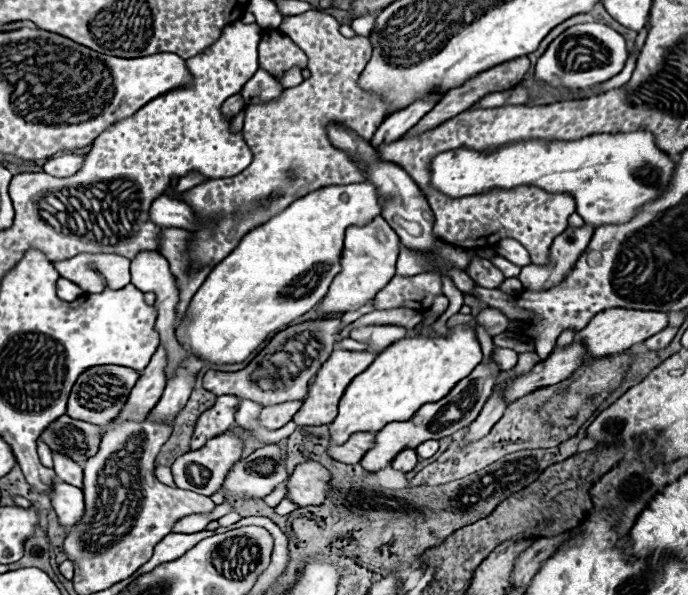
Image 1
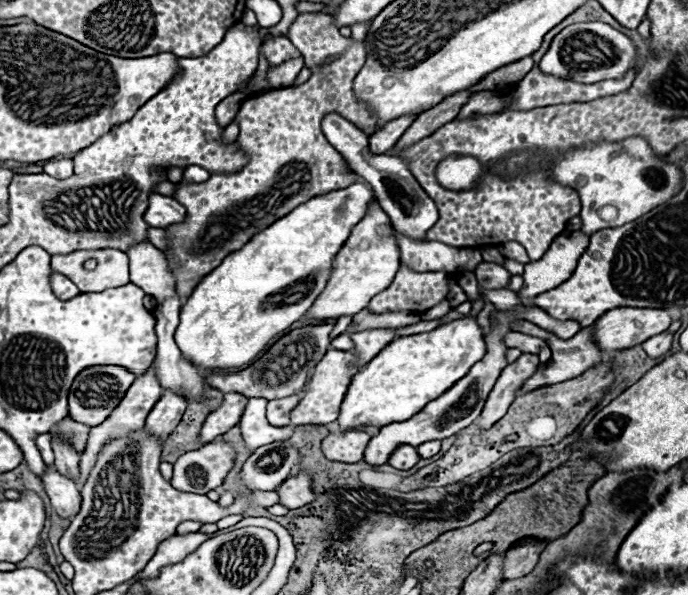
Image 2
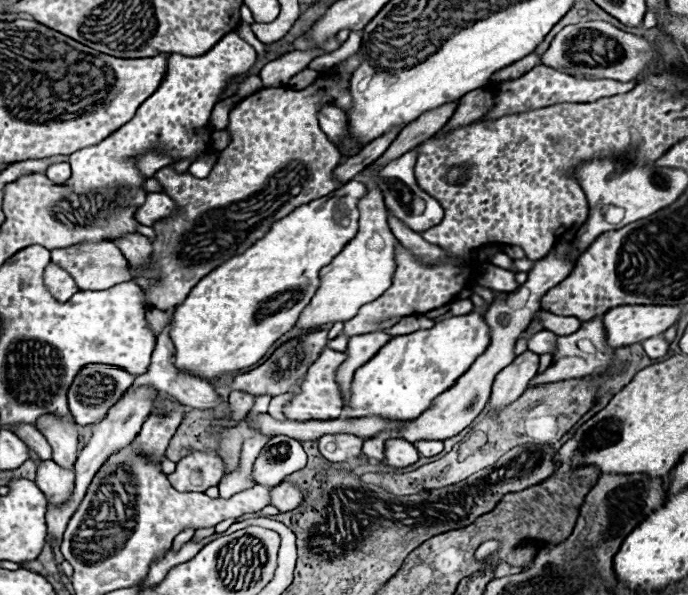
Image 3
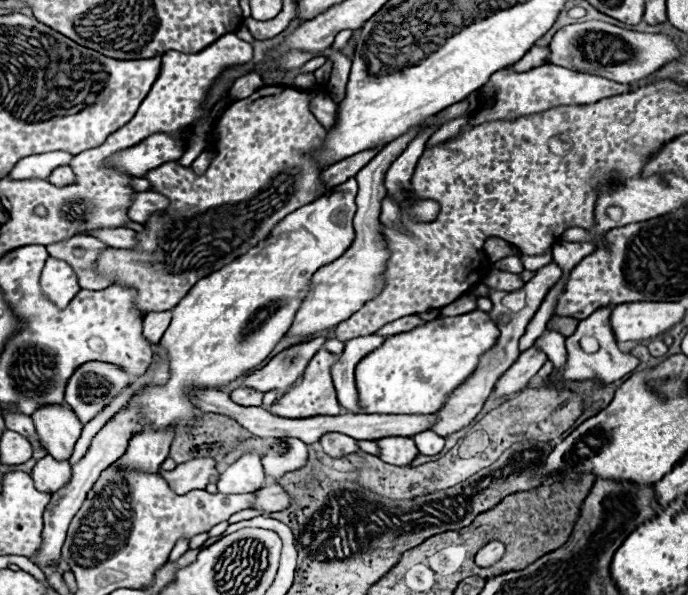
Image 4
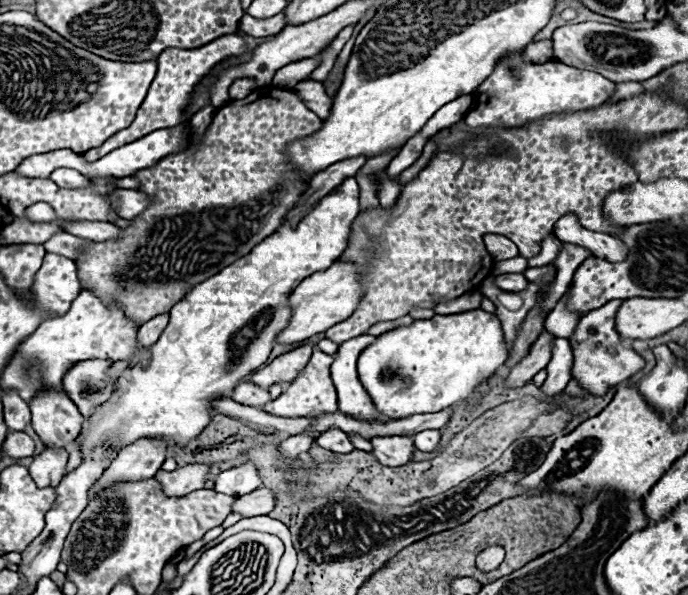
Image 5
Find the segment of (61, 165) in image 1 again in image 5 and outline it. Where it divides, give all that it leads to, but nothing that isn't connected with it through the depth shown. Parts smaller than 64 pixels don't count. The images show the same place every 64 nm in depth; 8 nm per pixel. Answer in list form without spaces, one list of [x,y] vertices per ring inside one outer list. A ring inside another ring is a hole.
[[[56,168],[50,174],[50,180],[56,182],[60,188],[84,188],[84,186],[88,186],[88,178],[72,168]]]

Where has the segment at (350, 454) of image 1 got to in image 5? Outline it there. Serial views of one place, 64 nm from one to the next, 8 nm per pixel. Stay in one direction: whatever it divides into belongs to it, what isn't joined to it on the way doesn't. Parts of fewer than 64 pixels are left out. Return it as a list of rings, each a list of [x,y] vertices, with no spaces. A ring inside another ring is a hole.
[[[334,428],[322,432],[322,434],[316,438],[316,442],[318,442],[322,448],[326,448],[326,450],[330,450],[330,452],[334,452],[334,454],[348,454],[348,452],[354,450],[354,446],[352,446],[348,434],[340,432],[340,430],[334,430]]]

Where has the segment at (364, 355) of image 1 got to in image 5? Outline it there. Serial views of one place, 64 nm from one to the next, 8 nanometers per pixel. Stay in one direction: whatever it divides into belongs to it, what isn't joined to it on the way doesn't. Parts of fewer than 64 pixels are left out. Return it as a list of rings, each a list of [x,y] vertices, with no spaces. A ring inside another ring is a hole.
[[[314,350],[308,366],[298,374],[298,378],[274,400],[264,406],[266,412],[274,416],[284,416],[284,418],[300,418],[300,416],[318,416],[318,414],[332,414],[338,412],[338,402],[336,402],[336,390],[330,380],[330,364],[332,364],[330,354],[324,354],[322,350]]]

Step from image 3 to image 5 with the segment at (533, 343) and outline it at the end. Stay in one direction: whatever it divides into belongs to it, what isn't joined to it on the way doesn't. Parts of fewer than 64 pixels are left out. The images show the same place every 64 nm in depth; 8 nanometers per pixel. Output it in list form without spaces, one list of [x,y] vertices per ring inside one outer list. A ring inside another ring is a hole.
[[[552,338],[552,360],[550,360],[550,372],[546,382],[542,384],[542,392],[546,396],[556,396],[564,390],[564,386],[568,384],[570,376],[570,368],[572,368],[572,350],[566,338]]]

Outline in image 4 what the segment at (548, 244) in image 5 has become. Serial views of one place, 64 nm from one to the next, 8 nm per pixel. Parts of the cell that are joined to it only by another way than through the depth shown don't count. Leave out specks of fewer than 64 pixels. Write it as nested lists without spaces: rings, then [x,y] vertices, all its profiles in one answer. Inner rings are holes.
[[[548,250],[548,252],[542,254],[542,256],[532,256],[530,260],[522,260],[522,266],[524,266],[524,270],[532,270],[532,272],[534,272],[534,270],[546,266],[550,260],[552,260],[552,250]]]

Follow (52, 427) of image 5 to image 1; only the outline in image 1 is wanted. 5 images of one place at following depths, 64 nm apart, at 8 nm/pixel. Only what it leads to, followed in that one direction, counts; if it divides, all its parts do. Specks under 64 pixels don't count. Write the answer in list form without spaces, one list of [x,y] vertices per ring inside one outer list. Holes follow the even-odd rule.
[[[64,454],[54,456],[54,472],[60,480],[64,480],[76,488],[84,486],[82,484],[82,468],[76,462],[72,462],[70,458],[66,458]]]

